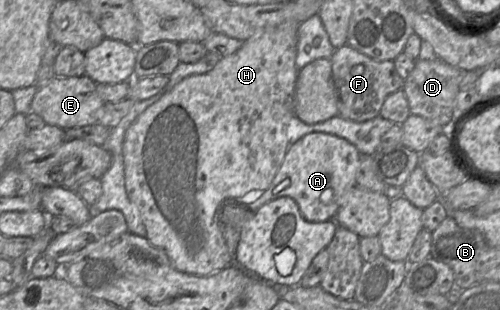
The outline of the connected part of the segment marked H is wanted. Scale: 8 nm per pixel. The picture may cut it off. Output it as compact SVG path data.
M287 20L244 41L240 49L222 57L211 71L188 76L175 85L171 91L143 111L125 132L122 153L128 198L139 212L148 241L154 247L163 250L178 271L190 275L208 276L233 263L233 254L229 251L221 230L221 222L223 223L228 212L225 205L235 200L238 201L237 204L242 205L252 197L260 196L269 187L284 160L291 145L287 137L287 126L291 118L295 116L295 89L299 71L296 66L299 26L300 22Z

